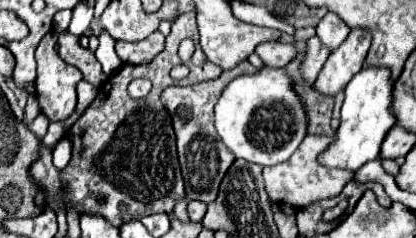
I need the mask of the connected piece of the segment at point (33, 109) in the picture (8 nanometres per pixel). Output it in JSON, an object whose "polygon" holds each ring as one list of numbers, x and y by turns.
{"polygon":[[30,96,30,98,28,98,28,104,26,104,26,110,24,110,24,122,30,124,38,114,40,114,38,100,36,100,36,96]]}

